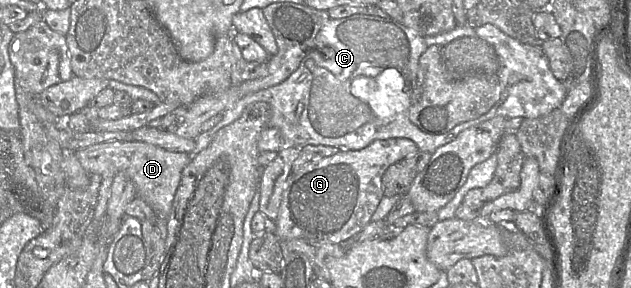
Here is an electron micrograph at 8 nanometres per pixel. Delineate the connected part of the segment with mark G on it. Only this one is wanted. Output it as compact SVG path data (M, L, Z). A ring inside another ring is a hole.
M407 138L380 139L360 150L340 150L332 156L307 163L298 173L290 173L285 182L273 233L280 242L303 239L318 243L345 243L371 221L384 197L382 177L387 168L417 151L418 146Z

